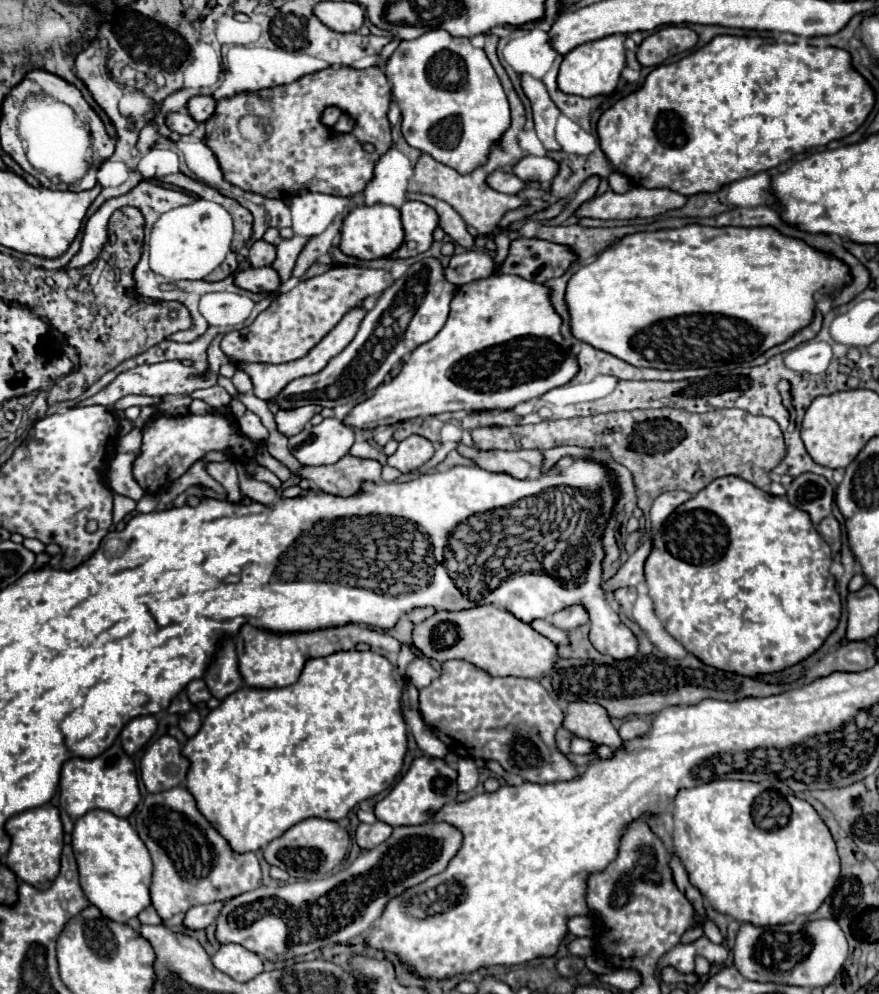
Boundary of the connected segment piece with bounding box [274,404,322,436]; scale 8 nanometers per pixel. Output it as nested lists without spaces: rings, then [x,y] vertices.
[[[310,404],[304,408],[296,408],[296,410],[278,410],[274,414],[274,422],[280,434],[284,436],[294,436],[298,432],[302,432],[306,428],[306,424],[312,420],[312,416],[320,414],[322,406]]]

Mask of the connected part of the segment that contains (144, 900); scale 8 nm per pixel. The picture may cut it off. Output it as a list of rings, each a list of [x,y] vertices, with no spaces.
[[[92,810],[74,822],[72,848],[78,862],[80,886],[90,904],[94,904],[108,920],[124,924],[150,906],[152,860],[128,820],[106,810]]]

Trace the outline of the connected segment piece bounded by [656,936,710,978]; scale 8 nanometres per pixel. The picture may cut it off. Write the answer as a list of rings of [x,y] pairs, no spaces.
[[[698,938],[694,942],[688,942],[688,944],[678,944],[676,948],[672,948],[670,952],[667,952],[658,962],[658,968],[656,968],[656,977],[660,978],[661,971],[664,966],[674,966],[676,970],[684,972],[684,974],[692,974],[694,972],[694,962],[696,962],[696,956],[708,956],[708,952],[702,950],[702,944],[708,944],[710,940],[708,938]]]

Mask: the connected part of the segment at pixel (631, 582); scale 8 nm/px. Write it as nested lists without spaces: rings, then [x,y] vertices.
[[[646,540],[622,566],[620,570],[610,578],[602,582],[602,590],[612,596],[618,588],[626,588],[626,586],[638,586],[640,582],[644,582],[644,562],[650,554],[650,540]]]

